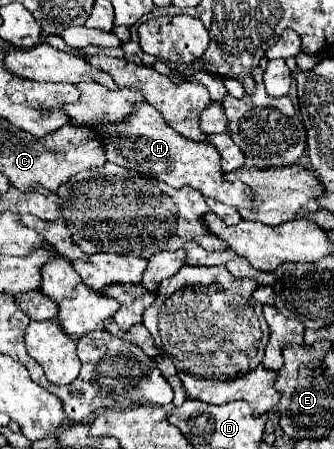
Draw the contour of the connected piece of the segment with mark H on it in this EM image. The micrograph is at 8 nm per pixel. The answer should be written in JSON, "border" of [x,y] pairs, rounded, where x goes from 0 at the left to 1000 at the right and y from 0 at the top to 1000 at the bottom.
{"border":[[[401,229],[401,247],[371,269],[287,269],[257,283],[287,292],[287,301],[299,305],[299,323],[317,336],[317,354],[329,363],[401,376],[425,390],[491,403],[509,416],[587,416],[611,439],[665,448],[707,465],[754,461],[749,421],[713,421],[665,394],[659,345],[647,327],[617,314],[569,314],[539,305],[443,229]]]}

